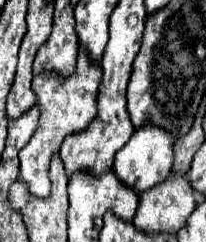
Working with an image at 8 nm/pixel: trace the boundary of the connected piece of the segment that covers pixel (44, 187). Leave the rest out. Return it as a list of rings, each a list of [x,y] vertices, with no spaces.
[[[79,55],[75,73],[69,75],[67,79],[59,79],[55,73],[47,75],[37,75],[33,77],[31,89],[35,91],[37,97],[37,107],[39,107],[39,127],[31,141],[19,151],[19,179],[27,183],[27,191],[31,197],[47,199],[51,193],[51,183],[49,183],[49,163],[53,155],[59,151],[63,139],[71,133],[81,133],[85,131],[91,121],[95,119],[97,113],[97,87],[101,81],[101,69],[99,65],[93,65],[85,55]]]

